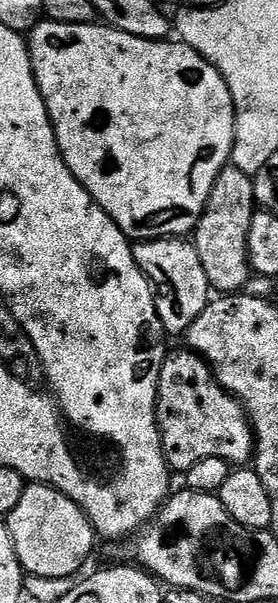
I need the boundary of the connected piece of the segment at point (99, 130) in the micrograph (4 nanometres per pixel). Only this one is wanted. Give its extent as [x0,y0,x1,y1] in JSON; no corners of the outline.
[28,19,236,241]

